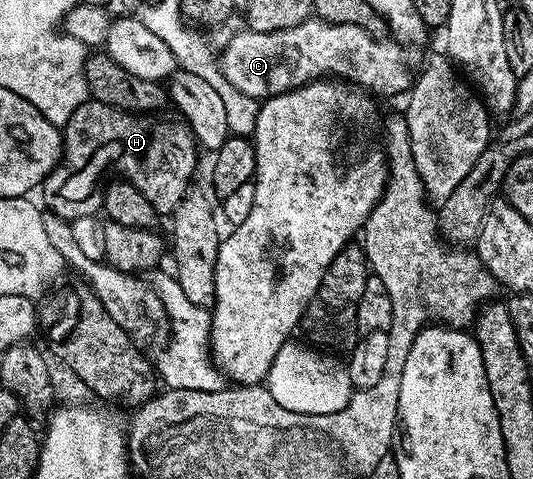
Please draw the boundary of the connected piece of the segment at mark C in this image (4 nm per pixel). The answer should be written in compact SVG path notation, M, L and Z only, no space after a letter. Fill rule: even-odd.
M312 17L301 25L273 33L236 30L228 48L219 58L219 65L229 85L258 101L324 77L334 77L380 97L410 92L413 72L403 51L406 51L404 44L396 43L390 37L375 40L365 29L355 24L331 24Z

